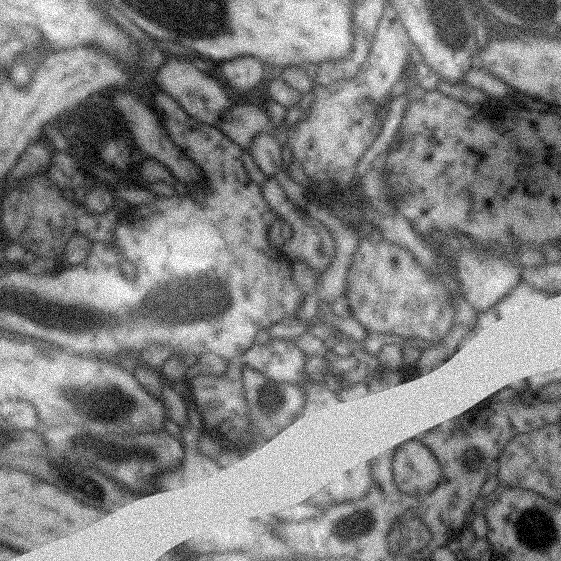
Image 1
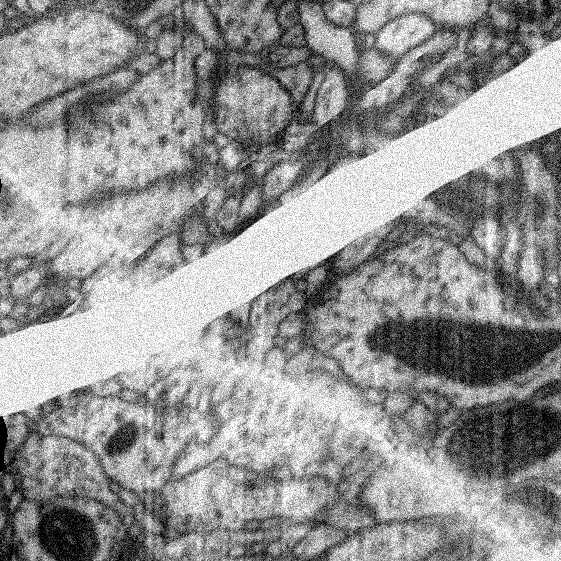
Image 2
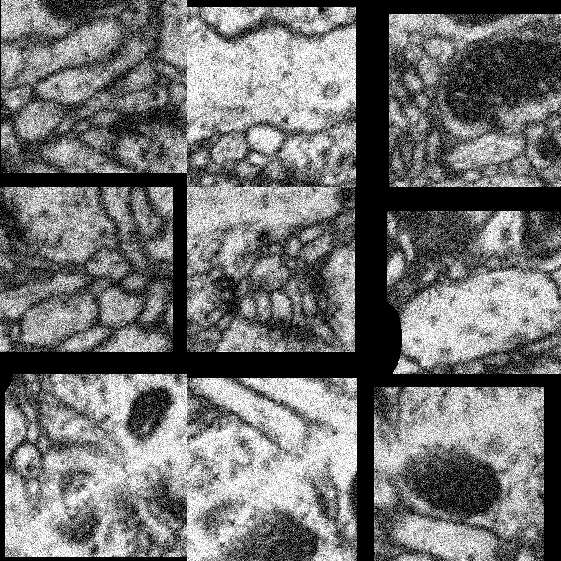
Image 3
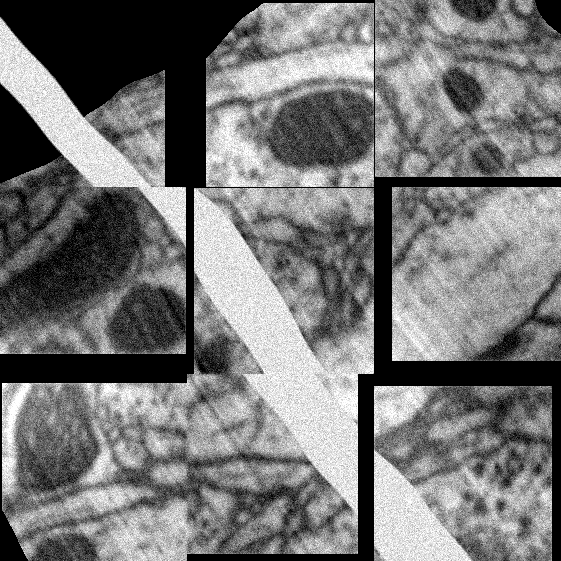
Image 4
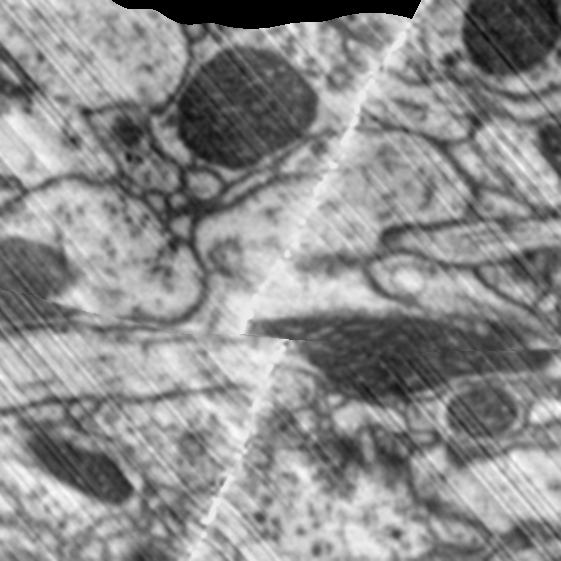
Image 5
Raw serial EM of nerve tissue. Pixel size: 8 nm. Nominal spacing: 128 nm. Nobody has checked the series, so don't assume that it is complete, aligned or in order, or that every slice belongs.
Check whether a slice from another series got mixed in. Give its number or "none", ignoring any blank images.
none

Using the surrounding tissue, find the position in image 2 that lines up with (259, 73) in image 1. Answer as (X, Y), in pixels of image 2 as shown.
(328, 27)

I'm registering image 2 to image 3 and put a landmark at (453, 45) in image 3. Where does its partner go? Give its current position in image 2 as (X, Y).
(447, 410)

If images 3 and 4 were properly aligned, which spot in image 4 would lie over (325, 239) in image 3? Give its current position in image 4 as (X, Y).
(344, 333)

